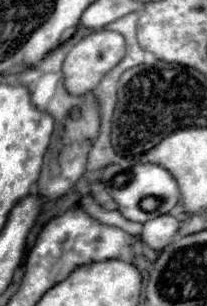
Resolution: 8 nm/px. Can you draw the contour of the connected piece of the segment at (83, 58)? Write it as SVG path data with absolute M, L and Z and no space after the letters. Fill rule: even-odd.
M97 30L89 36L85 36L65 58L63 62L63 76L65 76L65 86L71 94L85 94L93 90L107 72L111 72L125 56L125 38L119 32L113 30Z

